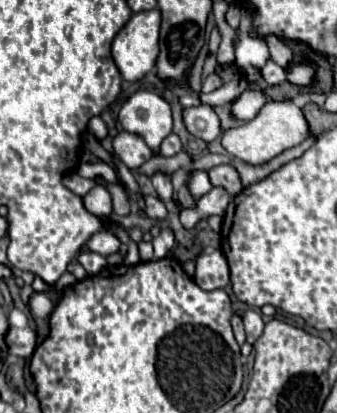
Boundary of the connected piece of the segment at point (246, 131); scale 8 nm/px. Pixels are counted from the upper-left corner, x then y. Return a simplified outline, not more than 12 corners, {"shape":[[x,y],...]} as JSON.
{"shape":[[292,100],[268,102],[222,134],[222,146],[260,166],[308,138]]}

